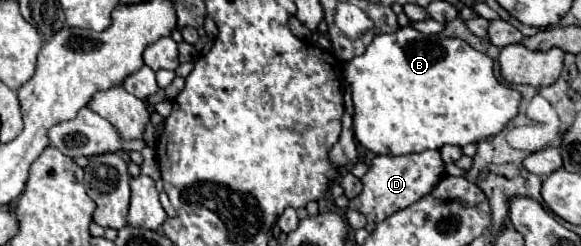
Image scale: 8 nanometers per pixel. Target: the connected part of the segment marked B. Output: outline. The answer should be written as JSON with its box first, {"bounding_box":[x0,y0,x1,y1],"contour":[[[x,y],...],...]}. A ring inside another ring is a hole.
{"bounding_box":[344,27,522,155],"contour":[[[412,27],[398,29],[392,35],[376,35],[374,41],[366,47],[366,51],[362,55],[354,57],[352,61],[348,61],[344,65],[344,77],[350,83],[352,101],[354,101],[354,117],[352,117],[354,137],[358,139],[358,143],[362,147],[366,147],[368,151],[378,153],[378,155],[406,155],[406,153],[420,153],[420,151],[426,151],[426,149],[442,149],[444,145],[464,147],[468,143],[478,143],[480,139],[498,135],[506,127],[506,123],[518,113],[518,103],[522,99],[522,95],[516,89],[506,87],[506,85],[496,81],[496,77],[492,73],[492,59],[488,55],[472,49],[468,43],[464,43],[460,39],[448,39],[444,35],[428,35],[426,37],[426,35],[422,35],[420,31],[416,31]]]}

